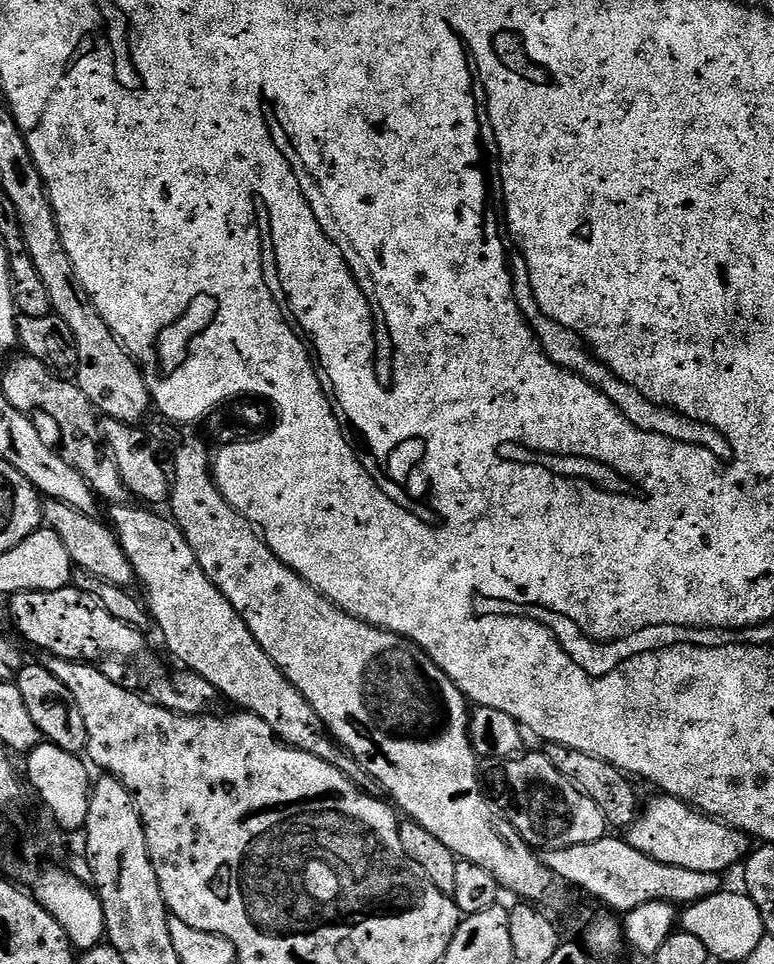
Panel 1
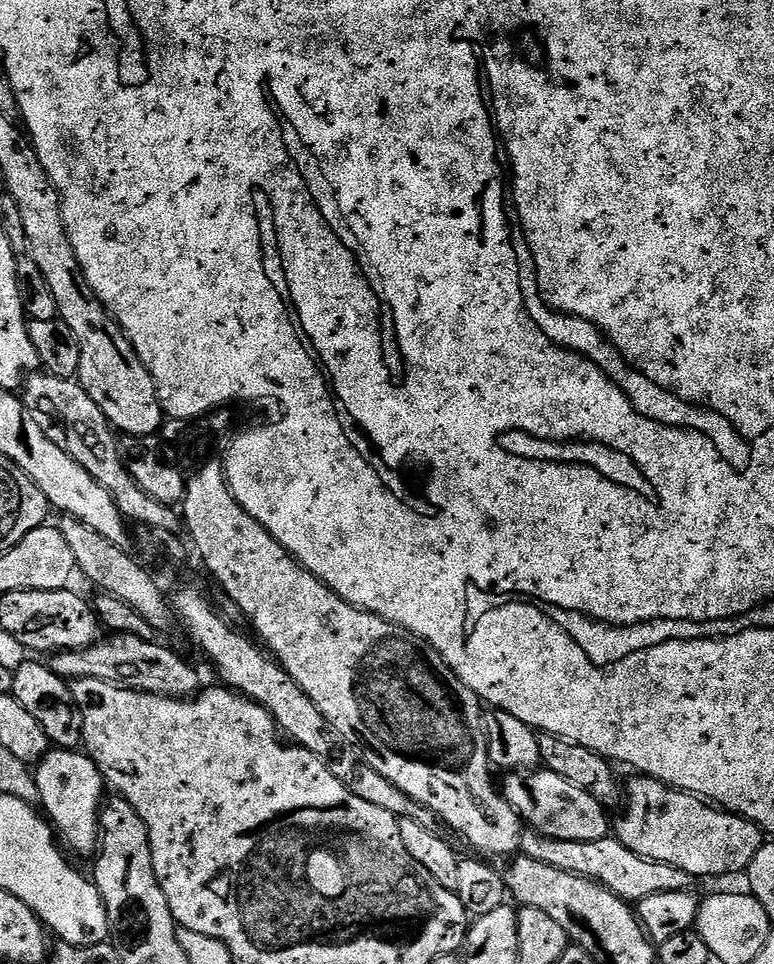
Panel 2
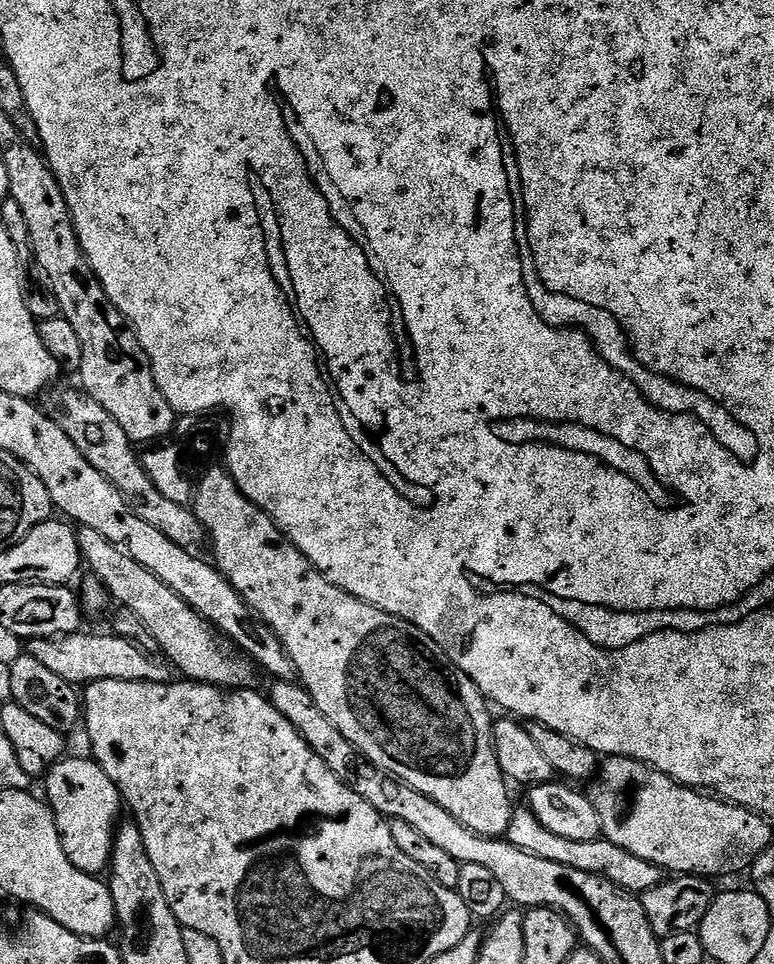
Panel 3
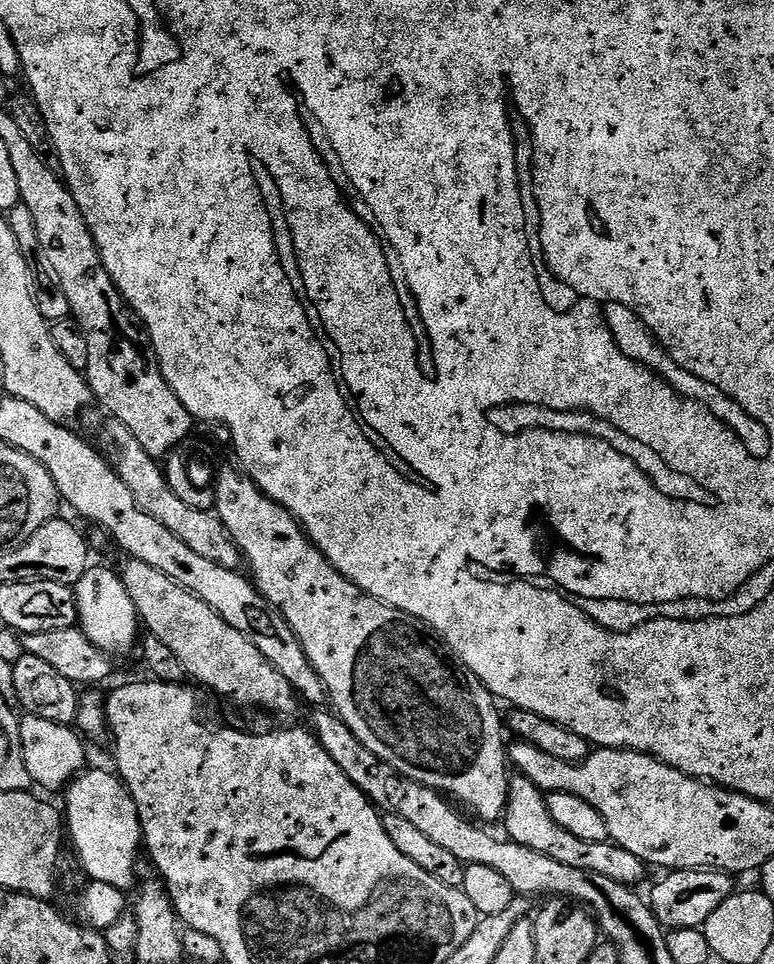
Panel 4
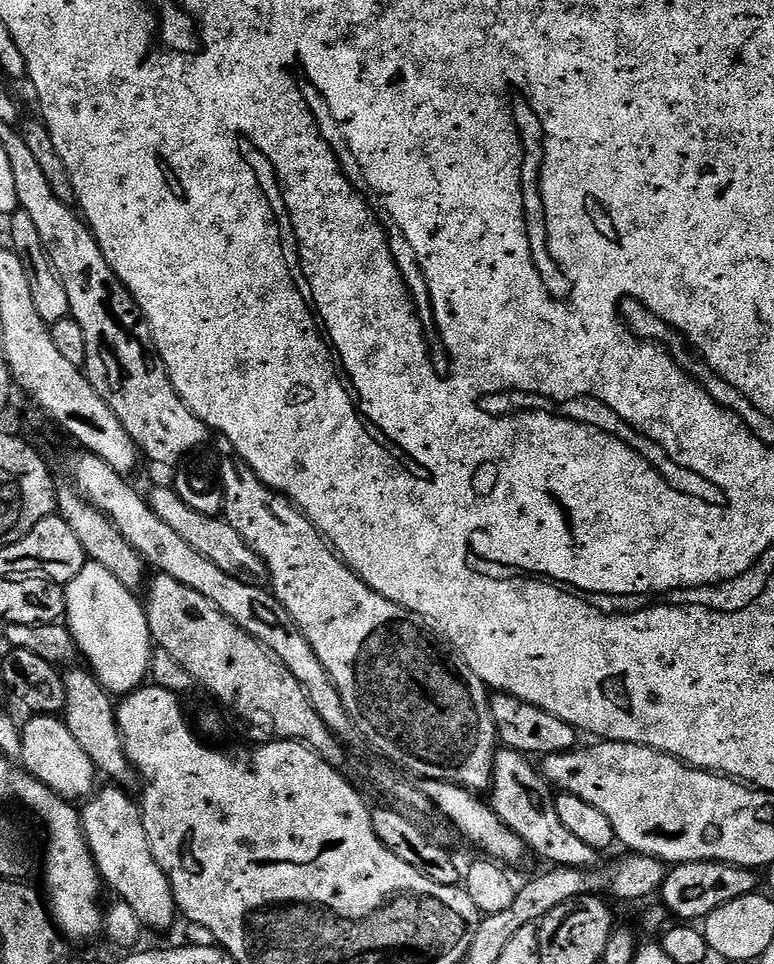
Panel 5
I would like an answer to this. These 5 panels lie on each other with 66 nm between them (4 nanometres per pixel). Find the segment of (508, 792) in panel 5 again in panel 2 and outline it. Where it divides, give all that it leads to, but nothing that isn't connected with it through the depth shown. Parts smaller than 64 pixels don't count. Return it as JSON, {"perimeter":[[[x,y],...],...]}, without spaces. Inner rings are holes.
{"perimeter":[[[528,830],[521,835],[520,852],[534,858],[534,862],[542,862],[546,866],[554,866],[558,870],[566,870],[570,874],[596,880],[614,894],[618,894],[618,898],[629,902],[639,902],[650,894],[682,892],[691,889],[694,884],[694,877],[690,874],[666,862],[654,862],[642,858],[634,854],[634,850],[622,846],[622,842],[615,838],[605,838],[594,842],[566,842]]]}

